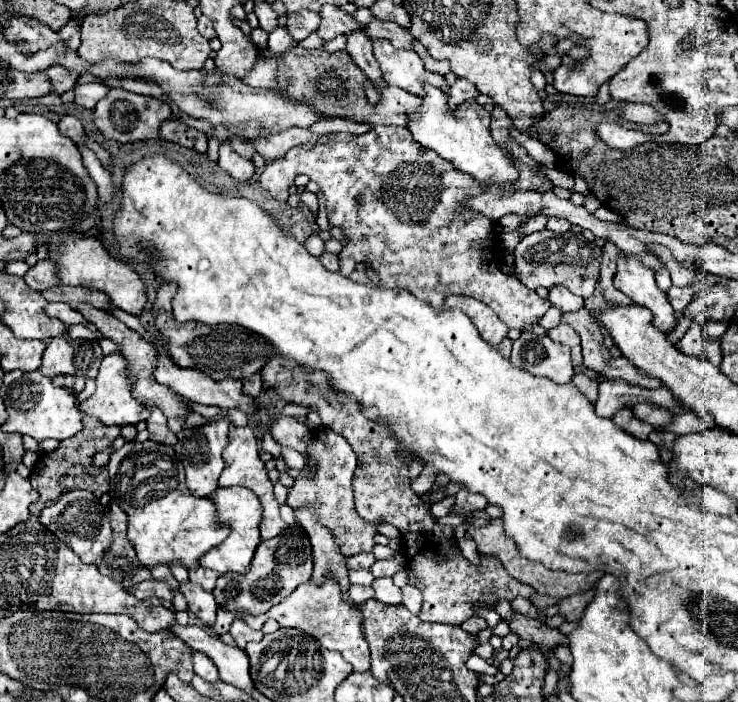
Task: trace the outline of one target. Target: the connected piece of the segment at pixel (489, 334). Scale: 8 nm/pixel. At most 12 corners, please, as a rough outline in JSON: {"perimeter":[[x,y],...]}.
{"perimeter":[[449,295],[445,307],[457,307],[473,319],[489,345],[499,345],[509,327],[473,297]]}

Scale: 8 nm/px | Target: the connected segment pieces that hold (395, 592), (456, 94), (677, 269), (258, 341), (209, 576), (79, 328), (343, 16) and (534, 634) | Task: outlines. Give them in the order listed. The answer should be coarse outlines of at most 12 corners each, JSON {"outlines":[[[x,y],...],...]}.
{"outlines":[[[391,577],[375,579],[375,599],[401,603],[401,589]],[[465,79],[449,85],[449,105],[475,99],[477,87]],[[667,249],[655,255],[667,265],[675,287],[685,287],[697,277],[693,269],[677,265]],[[177,285],[157,289],[153,319],[169,357],[207,377],[247,379],[275,353],[243,327],[179,325]],[[205,567],[189,571],[189,581],[213,591],[217,571]],[[71,325],[67,337],[95,339],[101,333],[93,335],[85,325]],[[323,5],[317,35],[335,35],[361,29],[349,13],[335,5]],[[511,613],[509,627],[521,639],[549,649],[567,645],[567,635],[541,619]]]}

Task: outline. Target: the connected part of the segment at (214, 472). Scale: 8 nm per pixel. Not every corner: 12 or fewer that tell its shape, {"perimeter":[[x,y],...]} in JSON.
{"perimeter":[[229,417],[177,433],[187,487],[209,497],[225,469]]}

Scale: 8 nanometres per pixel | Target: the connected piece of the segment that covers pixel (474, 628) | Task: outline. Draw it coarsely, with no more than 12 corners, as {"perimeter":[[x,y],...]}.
{"perimeter":[[471,617],[461,623],[467,633],[477,633],[487,627],[481,617]]}

